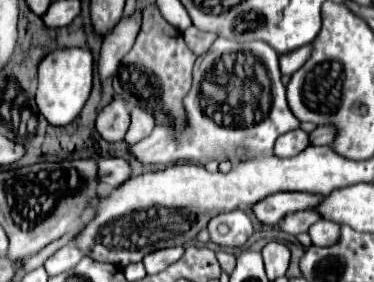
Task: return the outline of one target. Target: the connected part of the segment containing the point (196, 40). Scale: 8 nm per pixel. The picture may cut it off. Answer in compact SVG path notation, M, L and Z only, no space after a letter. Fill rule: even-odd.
M190 26L184 32L184 40L186 40L186 44L190 46L190 50L194 54L204 54L212 46L212 42L216 40L216 34L212 34L212 32L200 32L196 26Z

